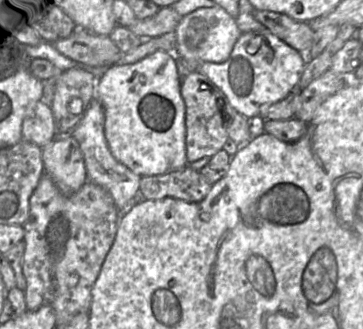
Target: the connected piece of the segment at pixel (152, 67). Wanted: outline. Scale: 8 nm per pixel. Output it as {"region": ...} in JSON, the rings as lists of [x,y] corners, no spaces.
{"region":[[[158,50],[133,64],[115,64],[97,77],[96,98],[105,114],[104,134],[112,156],[133,173],[163,175],[188,165],[185,103],[174,53]]]}

